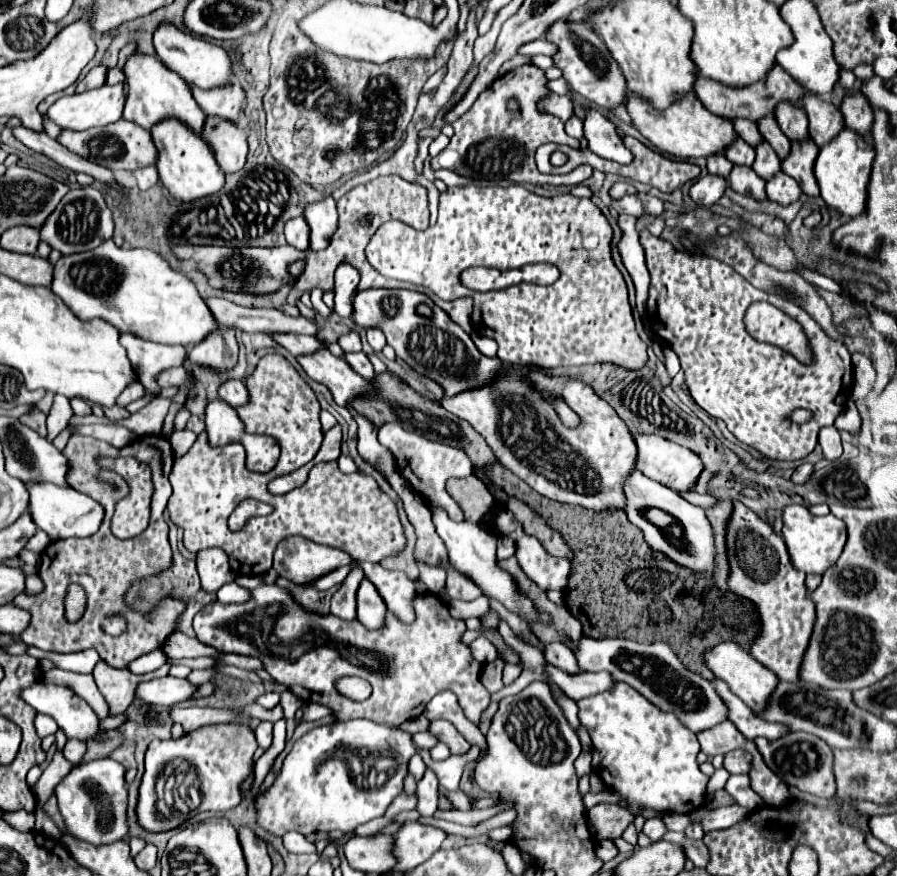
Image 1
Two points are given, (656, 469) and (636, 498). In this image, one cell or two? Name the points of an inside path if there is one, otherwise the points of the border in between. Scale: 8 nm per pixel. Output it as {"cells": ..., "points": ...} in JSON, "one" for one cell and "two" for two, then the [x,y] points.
{"cells":"two","points":[[636,470],[654,479],[656,482],[662,483],[665,487],[670,487],[673,491],[680,492]]}

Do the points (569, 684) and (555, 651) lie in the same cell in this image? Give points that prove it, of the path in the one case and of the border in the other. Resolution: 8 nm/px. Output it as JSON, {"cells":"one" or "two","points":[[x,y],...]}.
{"cells":"two","points":[[547,663],[557,667],[558,670],[563,671],[567,675],[578,675],[584,672]]}

